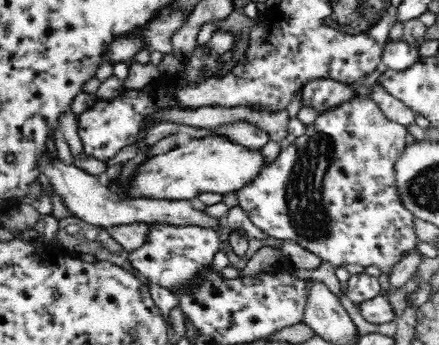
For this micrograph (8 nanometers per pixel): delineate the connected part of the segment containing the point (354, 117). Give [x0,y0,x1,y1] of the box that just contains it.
[238,95,417,277]

